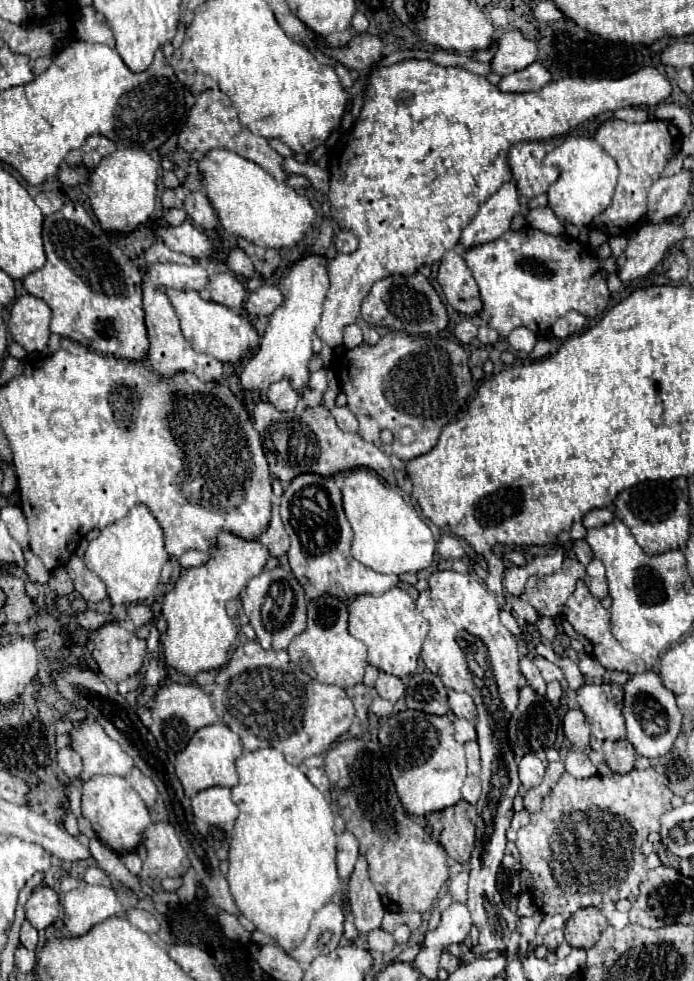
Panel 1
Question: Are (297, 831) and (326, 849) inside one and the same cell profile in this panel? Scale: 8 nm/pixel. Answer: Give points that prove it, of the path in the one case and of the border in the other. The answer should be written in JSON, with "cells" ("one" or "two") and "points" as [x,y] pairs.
{"cells":"one","points":[[328,843]]}

